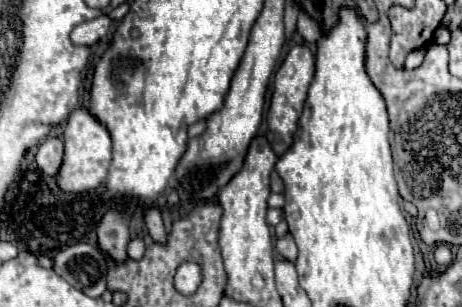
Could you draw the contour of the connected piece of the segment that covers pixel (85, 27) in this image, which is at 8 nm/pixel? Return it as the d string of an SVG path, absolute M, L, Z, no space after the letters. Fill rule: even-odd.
M99 16L95 20L83 22L79 24L73 32L71 32L71 40L75 44L85 44L85 46L93 46L101 36L107 34L111 26L111 18L109 16Z

